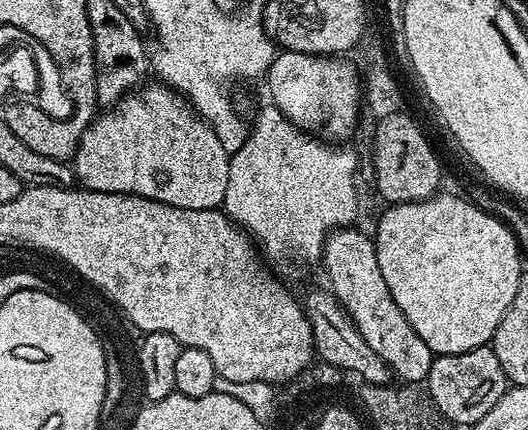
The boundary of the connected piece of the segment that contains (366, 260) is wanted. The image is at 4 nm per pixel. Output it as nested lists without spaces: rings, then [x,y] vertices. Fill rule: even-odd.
[[[357,227],[334,229],[325,241],[324,265],[325,273],[329,276],[328,288],[336,297],[337,302],[347,311],[347,315],[351,315],[359,335],[363,335],[363,339],[367,339],[371,351],[375,351],[375,355],[379,355],[379,359],[383,359],[387,363],[387,367],[393,370],[398,378],[402,377],[405,380],[401,380],[402,382],[424,382],[431,371],[431,363],[435,354],[427,347],[427,343],[423,343],[423,339],[419,339],[419,335],[415,335],[415,327],[411,327],[411,323],[407,323],[407,315],[403,315],[403,311],[399,311],[395,299],[391,299],[391,291],[387,291],[387,282],[383,280],[383,271],[379,271],[379,259],[374,238],[370,234],[368,237],[367,234],[360,233]]]

